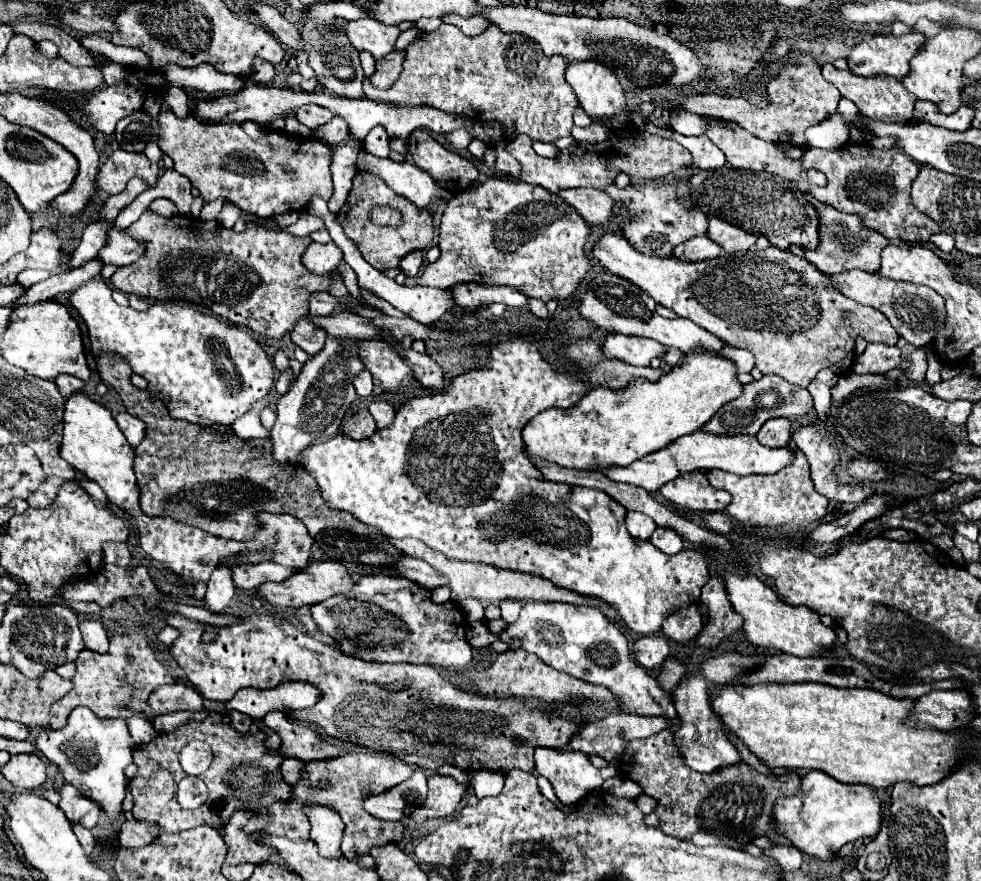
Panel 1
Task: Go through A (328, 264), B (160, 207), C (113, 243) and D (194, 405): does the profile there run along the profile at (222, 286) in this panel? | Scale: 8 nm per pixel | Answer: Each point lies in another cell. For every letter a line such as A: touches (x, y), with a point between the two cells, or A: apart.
A: touches (307, 269)
B: touches (162, 214)
C: touches (137, 242)
D: touches (233, 326)

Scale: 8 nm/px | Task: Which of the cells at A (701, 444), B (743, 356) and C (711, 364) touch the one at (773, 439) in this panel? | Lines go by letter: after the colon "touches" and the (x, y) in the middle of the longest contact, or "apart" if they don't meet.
A: touches (768, 446)
B: apart
C: apart

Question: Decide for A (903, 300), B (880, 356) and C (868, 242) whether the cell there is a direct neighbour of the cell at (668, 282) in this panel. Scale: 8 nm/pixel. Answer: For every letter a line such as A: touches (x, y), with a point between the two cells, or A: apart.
A: touches (863, 304)
B: touches (882, 343)
C: touches (815, 266)

